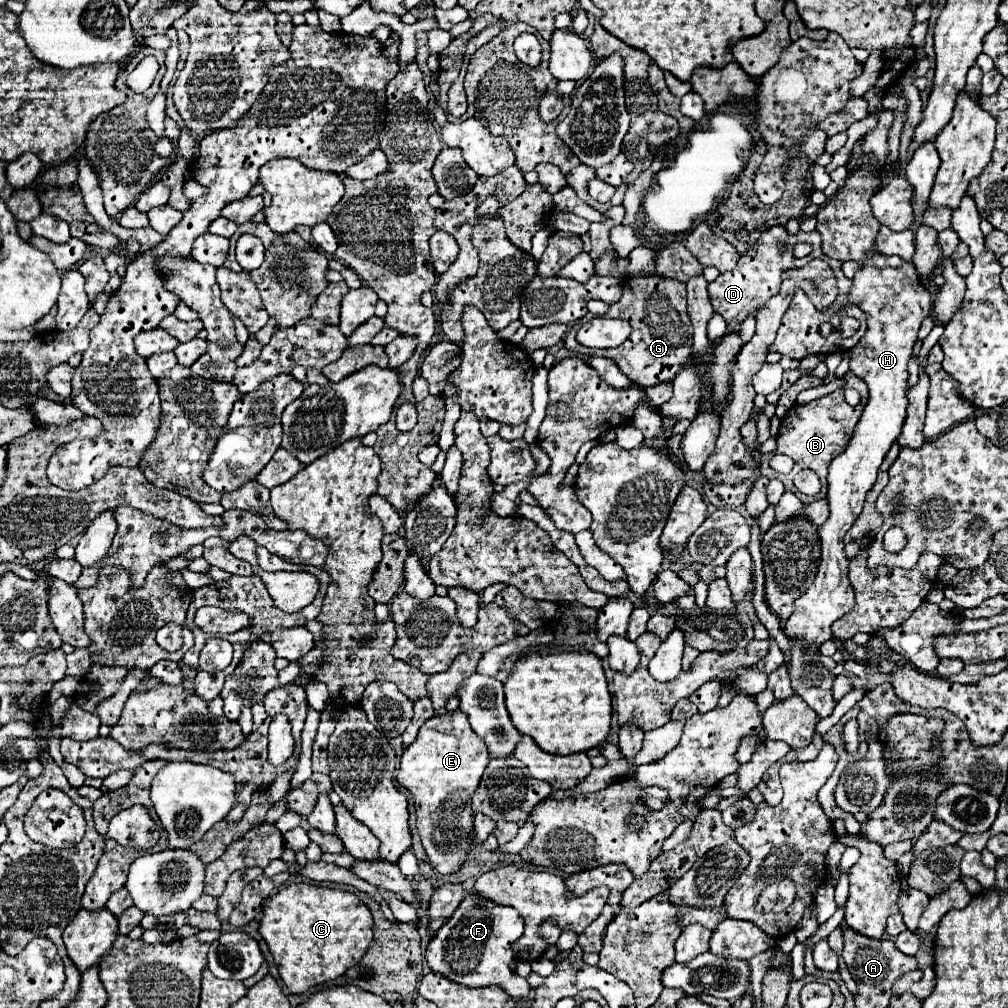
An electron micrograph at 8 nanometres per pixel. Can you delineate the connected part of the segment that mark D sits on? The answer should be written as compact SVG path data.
M772 227L772 229L768 229L768 231L762 233L760 241L752 249L748 249L746 255L740 257L740 261L738 261L738 265L736 265L734 271L720 273L718 279L708 285L710 303L712 303L714 311L724 317L728 329L736 329L748 315L756 313L758 305L764 305L769 300L769 297L778 293L782 269L804 267L810 261L808 257L796 259L792 255L792 251L778 249L778 245L796 245L796 243L810 243L814 247L814 251L810 253L810 257L826 259L826 255L822 255L822 251L820 251L820 235L816 231L812 231L812 233L800 231L798 235L790 235L790 233L786 233L784 227Z

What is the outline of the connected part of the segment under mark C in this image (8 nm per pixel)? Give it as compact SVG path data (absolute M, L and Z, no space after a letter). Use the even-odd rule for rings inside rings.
M294 883L280 889L274 897L266 897L262 905L264 907L262 907L258 931L262 939L268 943L280 979L286 983L286 987L292 993L304 993L314 985L344 975L352 965L356 965L364 957L368 945L372 943L372 923L374 923L372 913L354 893L306 885L306 883L298 883L298 885Z

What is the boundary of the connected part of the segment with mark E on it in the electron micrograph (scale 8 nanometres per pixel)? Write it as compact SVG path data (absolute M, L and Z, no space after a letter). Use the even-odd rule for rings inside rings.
M462 711L428 719L420 727L416 741L408 745L402 755L396 779L412 793L418 835L430 865L440 875L456 873L474 845L474 811L470 809L470 799L478 789L488 761L490 757L484 741L470 729Z

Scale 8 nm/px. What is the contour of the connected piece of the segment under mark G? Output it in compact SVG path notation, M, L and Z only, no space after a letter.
M660 275L632 277L626 279L624 295L618 303L610 305L606 317L620 317L632 325L632 335L618 349L586 349L578 345L576 331L580 321L576 321L566 333L566 349L580 355L602 355L612 359L620 371L640 387L652 387L658 383L672 381L682 365L688 365L692 357L692 325L686 315L686 285Z

